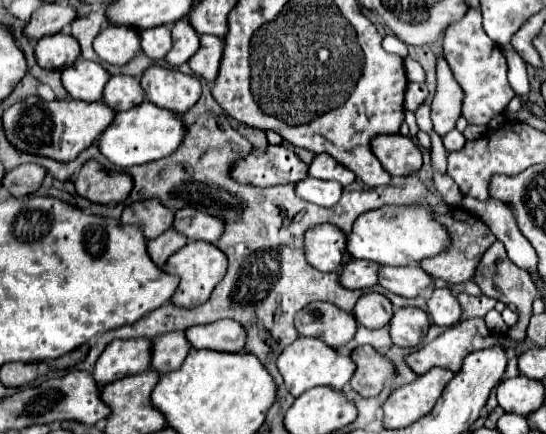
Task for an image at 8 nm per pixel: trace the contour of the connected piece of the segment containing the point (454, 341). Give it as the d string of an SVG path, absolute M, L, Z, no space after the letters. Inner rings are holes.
M470 318L470 320L462 320L462 322L454 324L454 326L450 326L444 334L440 334L438 338L434 338L434 340L432 340L430 344L426 344L424 348L420 348L420 350L408 354L406 362L408 362L408 366L410 366L416 374L426 374L426 372L428 372L430 368L434 368L434 366L450 368L452 372L458 372L466 354L474 352L476 348L492 348L492 346L496 346L496 344L506 346L508 340L510 340L510 338L508 338L506 334L496 334L496 332L488 330L484 318Z

